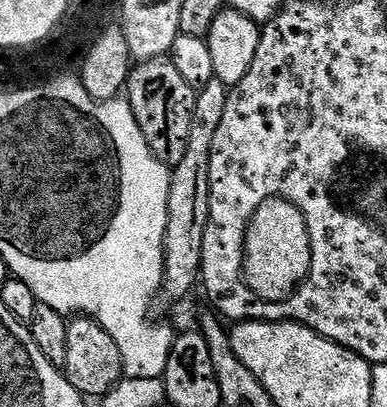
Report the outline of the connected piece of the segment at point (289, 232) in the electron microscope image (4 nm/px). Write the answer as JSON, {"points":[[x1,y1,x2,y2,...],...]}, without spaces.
{"points":[[260,202,247,220,242,244,243,283,257,301,276,302,291,296,296,291,296,280,304,280,304,272,308,272,308,256,312,252,306,242,304,222,292,218,294,210,282,202]]}

